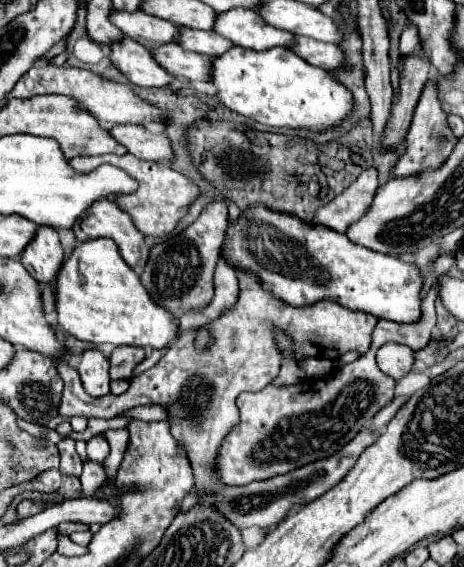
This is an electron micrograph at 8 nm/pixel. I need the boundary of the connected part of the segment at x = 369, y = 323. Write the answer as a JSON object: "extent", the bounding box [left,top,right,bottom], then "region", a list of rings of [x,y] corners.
{"extent":[57,272,379,492],"region":[[[237,272],[237,280],[237,302],[223,310],[217,320],[203,326],[207,332],[211,332],[211,344],[203,352],[197,352],[195,336],[199,328],[181,332],[177,342],[167,348],[161,360],[153,368],[135,376],[129,390],[121,396],[107,394],[103,400],[87,396],[77,370],[67,360],[59,360],[57,370],[65,382],[59,414],[67,418],[115,418],[141,404],[163,404],[169,410],[171,434],[189,456],[197,480],[195,488],[199,488],[199,492],[217,492],[223,488],[223,484],[211,476],[211,464],[219,444],[223,442],[223,436],[227,436],[227,432],[239,422],[239,410],[235,404],[237,396],[245,390],[263,390],[281,368],[283,352],[275,342],[275,330],[285,332],[293,340],[293,354],[299,362],[301,358],[309,356],[337,358],[349,350],[365,354],[371,344],[371,332],[379,322],[379,318],[375,320],[375,316],[367,312],[353,312],[343,308],[335,300],[319,300],[303,308],[289,306],[287,302],[275,298],[255,276],[247,272]]]}

